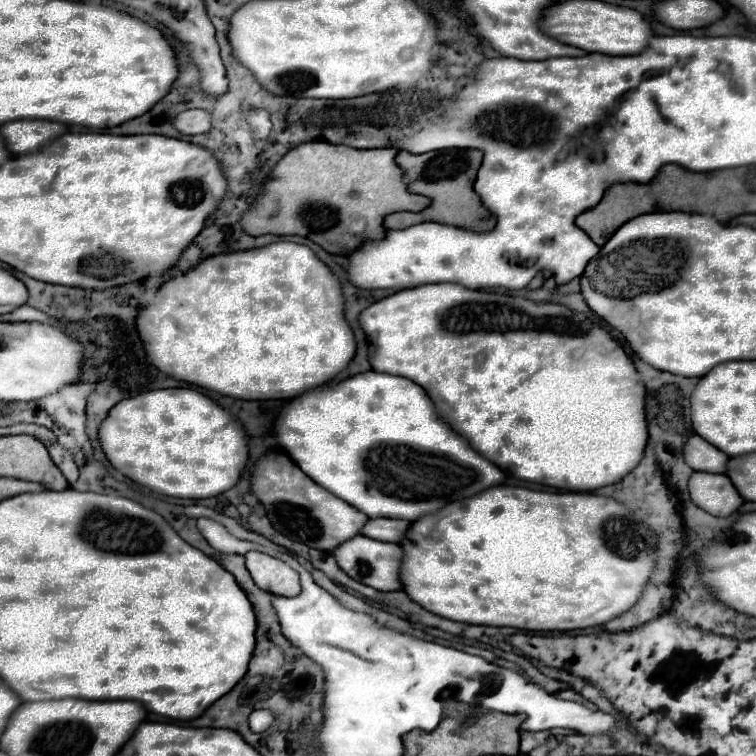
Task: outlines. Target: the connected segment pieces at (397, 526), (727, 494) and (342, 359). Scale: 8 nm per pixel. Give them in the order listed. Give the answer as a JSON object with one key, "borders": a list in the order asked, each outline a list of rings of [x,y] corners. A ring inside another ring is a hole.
{"borders":[[[[368,519],[366,527],[362,527],[362,535],[376,539],[376,541],[390,541],[400,543],[406,535],[406,529],[410,527],[404,519]]],[[[694,471],[688,481],[688,491],[694,505],[716,517],[728,517],[744,503],[726,475]]],[[[278,241],[266,247],[256,247],[252,251],[238,251],[238,253],[222,253],[222,255],[212,255],[210,259],[202,259],[198,267],[192,267],[190,271],[176,275],[162,283],[158,289],[154,289],[140,305],[136,313],[136,331],[140,335],[140,341],[144,343],[146,357],[156,369],[166,373],[168,377],[200,385],[210,391],[218,391],[222,395],[234,397],[234,399],[292,399],[310,387],[316,387],[316,383],[324,383],[332,379],[336,373],[344,371],[350,359],[354,357],[356,343],[354,335],[344,319],[344,299],[340,291],[338,279],[330,273],[330,269],[314,255],[314,251],[306,245],[290,243],[290,241]]]]}

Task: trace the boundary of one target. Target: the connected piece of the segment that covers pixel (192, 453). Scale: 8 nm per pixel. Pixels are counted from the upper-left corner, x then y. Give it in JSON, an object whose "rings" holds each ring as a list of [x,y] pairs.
{"rings":[[[156,389],[116,403],[100,427],[100,445],[110,465],[134,483],[166,497],[206,499],[232,489],[248,459],[248,439],[242,425],[218,403],[196,389]]]}

